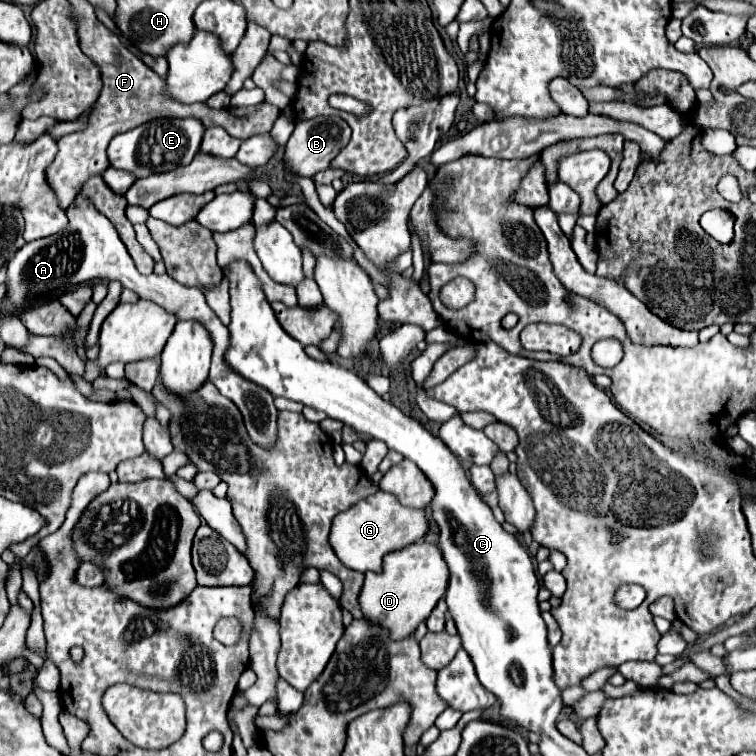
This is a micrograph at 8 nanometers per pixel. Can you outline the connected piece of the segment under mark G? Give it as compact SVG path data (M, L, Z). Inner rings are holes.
M376 491L374 495L358 501L348 511L340 511L330 529L330 545L342 563L352 571L382 571L382 559L386 553L404 549L406 545L412 545L414 541L422 539L426 533L426 517L424 509L408 509L398 503L396 497L392 497L386 491Z

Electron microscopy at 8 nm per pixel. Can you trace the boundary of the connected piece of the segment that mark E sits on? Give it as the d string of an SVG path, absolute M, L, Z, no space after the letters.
M156 119L156 121L144 123L142 127L136 127L134 131L126 131L126 133L116 135L108 145L108 161L112 167L128 171L136 179L148 177L150 173L168 173L180 165L188 165L194 159L194 155L200 149L202 135L204 135L204 127L198 123L198 119L160 119L160 121Z

